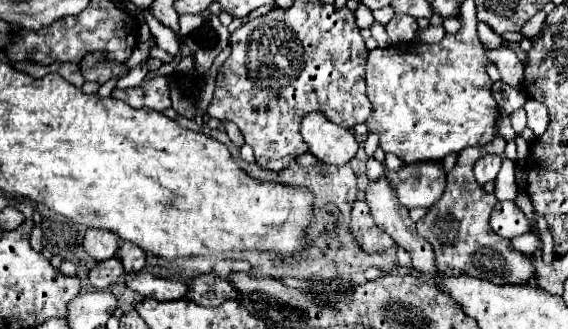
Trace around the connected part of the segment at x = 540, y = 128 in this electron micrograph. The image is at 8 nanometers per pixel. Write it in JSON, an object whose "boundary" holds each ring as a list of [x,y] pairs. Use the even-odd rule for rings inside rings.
{"boundary":[[[528,98],[524,108],[526,108],[526,114],[528,114],[528,128],[532,128],[532,132],[536,136],[542,136],[550,128],[548,108],[542,102],[536,102],[532,98]]]}

